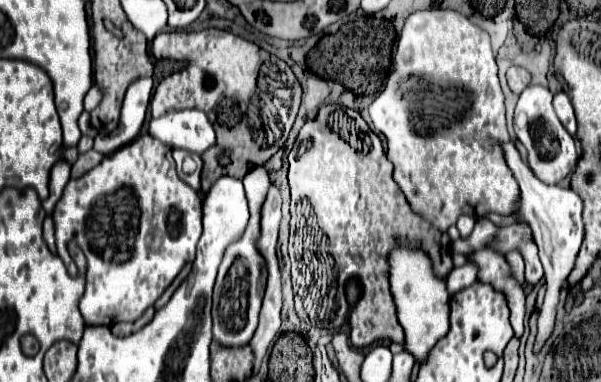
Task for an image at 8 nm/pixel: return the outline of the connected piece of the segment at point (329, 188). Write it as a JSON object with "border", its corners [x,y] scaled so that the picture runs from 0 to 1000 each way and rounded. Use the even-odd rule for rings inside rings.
{"border":[[[562,272],[536,277],[529,304],[502,330],[479,424],[483,492],[499,497],[516,524],[529,586],[549,628],[549,670],[559,696],[559,832],[552,832],[552,864],[579,838],[586,853],[586,906],[592,911],[609,911],[626,890],[669,901],[672,864],[659,832],[659,796],[646,738],[646,665],[662,644],[696,649],[719,681],[722,717],[742,728],[755,696],[749,623],[709,576],[702,607],[702,571],[682,550],[669,497],[652,471],[652,429],[636,393],[632,361],[589,288],[576,293]],[[582,733],[602,743],[602,775],[589,801],[576,791],[572,749]]]}

